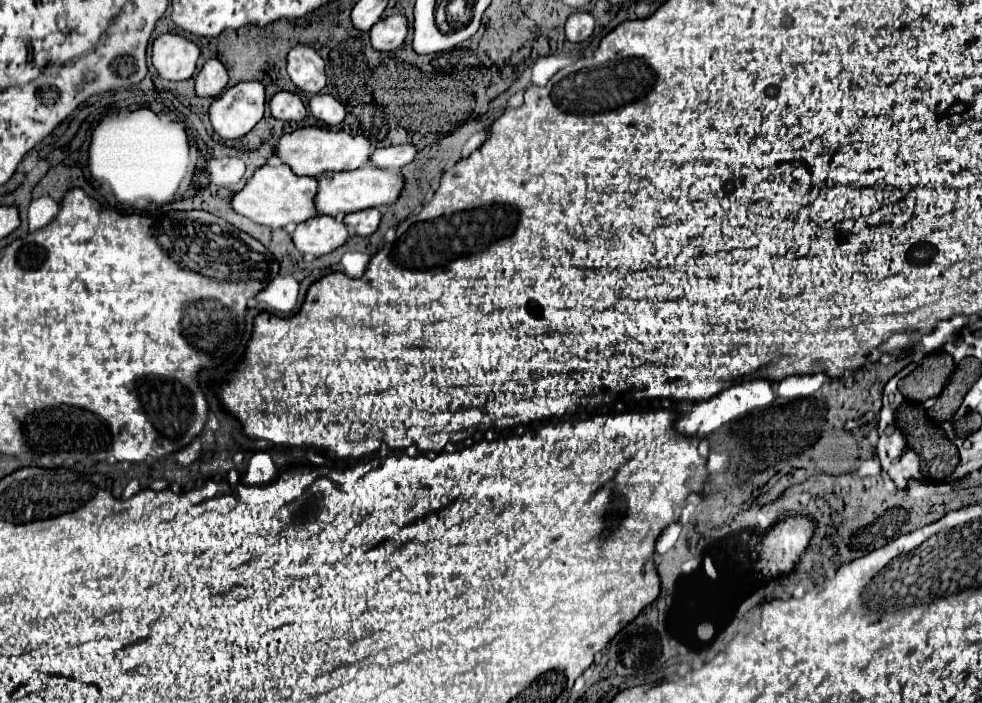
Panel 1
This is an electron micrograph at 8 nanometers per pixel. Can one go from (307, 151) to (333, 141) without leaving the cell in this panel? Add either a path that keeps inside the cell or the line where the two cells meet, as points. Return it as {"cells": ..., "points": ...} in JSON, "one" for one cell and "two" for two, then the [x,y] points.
{"cells":"one","points":[[320,142]]}

